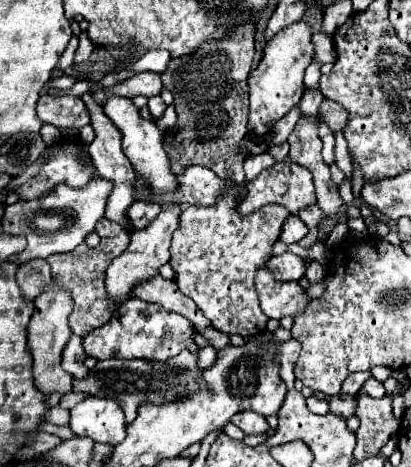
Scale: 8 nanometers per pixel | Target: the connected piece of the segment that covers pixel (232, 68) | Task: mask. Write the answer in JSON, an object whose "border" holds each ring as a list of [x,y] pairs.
{"border":[[[248,21],[246,25],[242,23],[236,27],[234,35],[222,41],[208,41],[204,43],[198,51],[172,59],[162,73],[162,83],[164,89],[168,89],[174,95],[174,109],[178,115],[176,125],[164,133],[164,149],[170,157],[170,165],[174,173],[184,173],[186,167],[190,165],[202,165],[218,173],[218,177],[230,179],[234,183],[244,183],[244,161],[246,153],[240,147],[240,141],[248,133],[248,73],[252,69],[252,59],[254,59],[254,25]]]}

